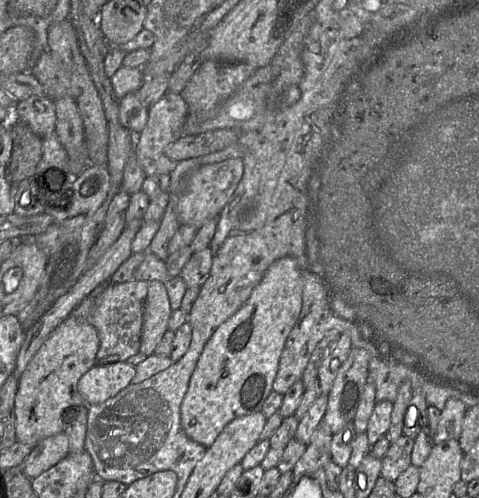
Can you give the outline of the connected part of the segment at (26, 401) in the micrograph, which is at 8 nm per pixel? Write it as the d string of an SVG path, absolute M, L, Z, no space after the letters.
M71 313L50 334L19 378L15 397L16 438L18 442L36 446L43 439L64 431L63 414L65 410L75 405L86 404L78 391L78 381L97 364L96 355L99 347L100 339L89 316L77 316Z

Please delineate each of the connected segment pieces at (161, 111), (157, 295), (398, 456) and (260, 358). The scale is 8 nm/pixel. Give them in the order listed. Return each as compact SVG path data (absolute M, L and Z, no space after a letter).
M168 91L162 98L149 107L149 119L145 129L137 135L135 152L146 176L170 174L178 161L169 159L165 154L166 147L184 134L184 124L187 118L187 103L181 93Z
M160 281L149 282L144 304L143 324L139 353L150 356L168 330L172 309L165 285Z
M402 435L392 443L382 459L381 476L392 482L411 464L411 455L414 448L414 439Z
M285 256L268 267L246 303L216 328L197 361L180 407L181 425L190 439L208 448L229 422L262 410L273 390L286 339L299 318L302 299L302 271L295 258Z

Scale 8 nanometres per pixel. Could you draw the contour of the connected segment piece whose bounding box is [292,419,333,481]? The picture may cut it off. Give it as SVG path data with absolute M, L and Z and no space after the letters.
M323 419L313 432L304 454L294 466L292 480L300 481L302 477L323 469L324 465L332 460L330 448L332 435Z

